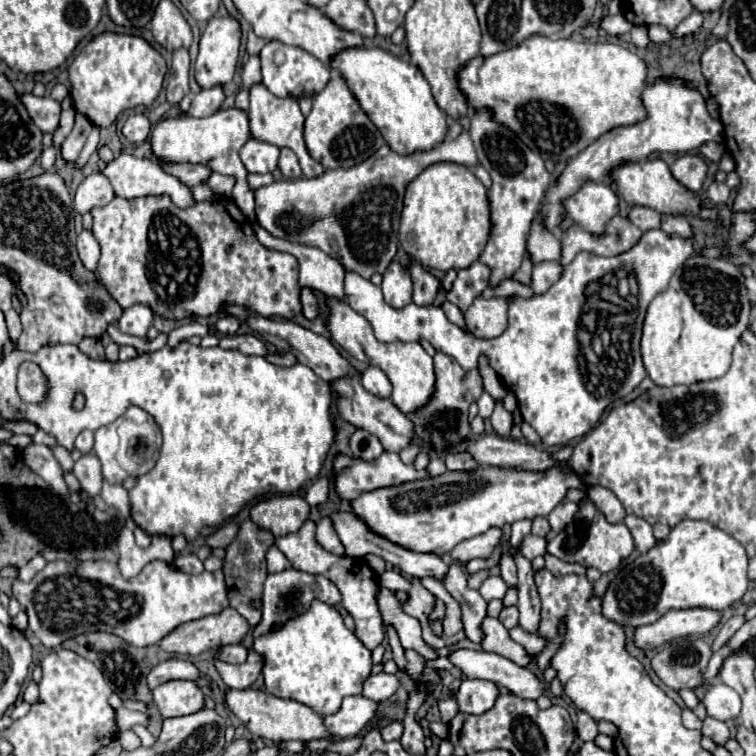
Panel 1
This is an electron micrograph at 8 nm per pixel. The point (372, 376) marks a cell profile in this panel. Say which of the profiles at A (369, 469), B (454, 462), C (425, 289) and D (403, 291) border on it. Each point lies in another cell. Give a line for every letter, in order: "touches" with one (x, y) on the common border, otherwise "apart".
A: apart
B: apart
C: apart
D: apart

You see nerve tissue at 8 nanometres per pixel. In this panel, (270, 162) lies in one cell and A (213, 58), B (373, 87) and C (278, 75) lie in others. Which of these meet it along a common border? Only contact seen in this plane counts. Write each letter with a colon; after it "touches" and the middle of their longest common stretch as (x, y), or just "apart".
A: apart
B: apart
C: apart

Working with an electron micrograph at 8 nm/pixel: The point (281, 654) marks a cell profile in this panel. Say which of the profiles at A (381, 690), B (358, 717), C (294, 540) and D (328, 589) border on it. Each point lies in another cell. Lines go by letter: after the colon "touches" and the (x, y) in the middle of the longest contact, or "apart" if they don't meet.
A: touches (363, 683)
B: touches (341, 703)
C: touches (361, 641)
D: touches (300, 614)

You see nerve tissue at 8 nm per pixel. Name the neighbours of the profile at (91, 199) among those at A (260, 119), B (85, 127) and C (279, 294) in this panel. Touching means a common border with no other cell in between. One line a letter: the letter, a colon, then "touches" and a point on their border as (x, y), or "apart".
A: apart
B: apart
C: touches (103, 205)

